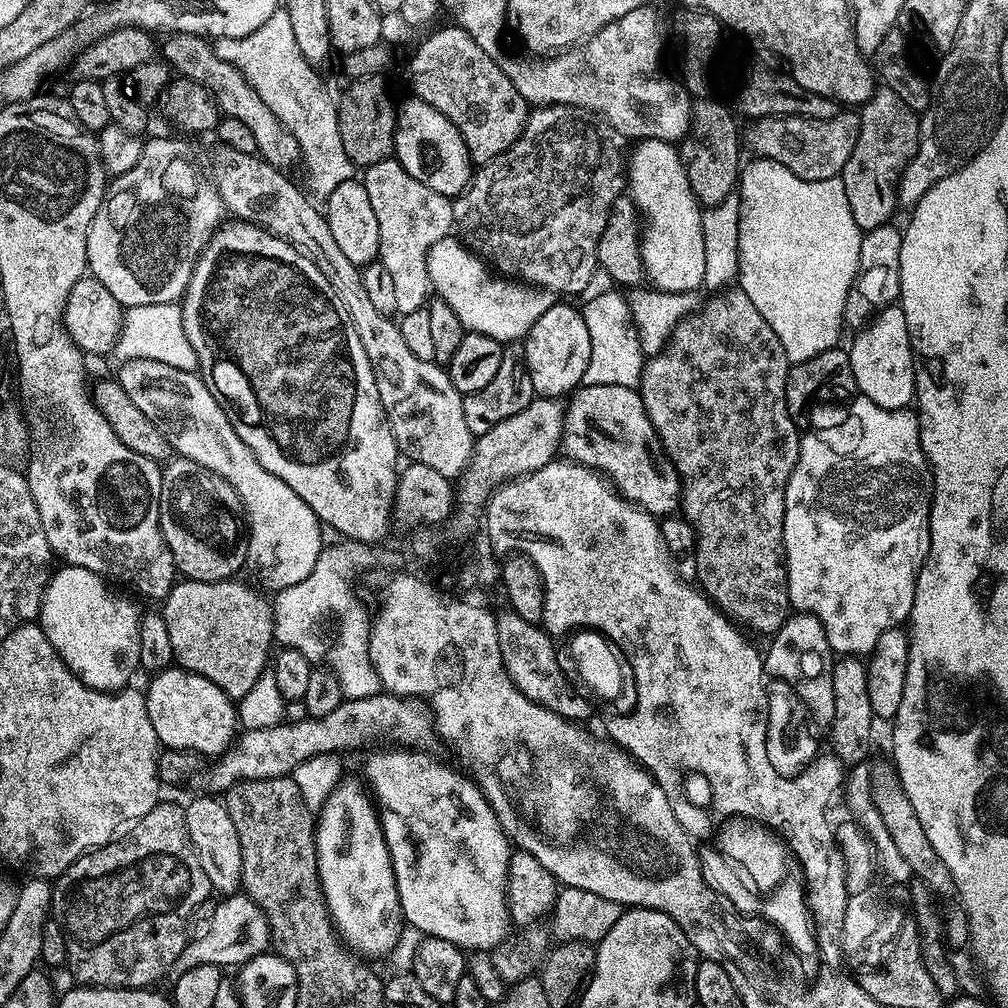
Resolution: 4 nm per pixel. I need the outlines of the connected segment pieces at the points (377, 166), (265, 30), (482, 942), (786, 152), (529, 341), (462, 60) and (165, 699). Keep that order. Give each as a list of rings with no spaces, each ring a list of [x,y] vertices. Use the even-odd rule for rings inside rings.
[[[394,158],[374,162],[374,166],[363,169],[362,182],[378,217],[378,260],[386,266],[394,282],[396,312],[403,314],[425,307],[432,288],[428,255],[443,236],[453,231],[452,200],[430,190],[430,186],[418,182],[418,178],[410,178]]]
[[[277,10],[258,30],[254,30],[254,34],[246,34],[242,38],[222,38],[215,41],[214,47],[216,56],[230,62],[243,74],[250,86],[258,90],[258,98],[262,98],[262,102],[266,102],[266,106],[270,106],[270,110],[274,110],[277,118],[288,127],[290,134],[294,134],[300,147],[303,167],[308,167],[308,182],[312,186],[313,197],[326,198],[334,194],[334,190],[342,186],[342,182],[353,179],[354,166],[346,158],[346,149],[342,147],[342,134],[338,134],[337,101],[324,89],[324,84],[316,73],[319,71],[298,48],[290,14]]]
[[[394,746],[389,752],[376,752],[368,760],[364,772],[368,775],[368,780],[372,783],[370,787],[371,795],[374,797],[374,804],[378,809],[381,830],[384,832],[386,846],[392,859],[392,869],[396,879],[396,889],[400,899],[400,910],[405,921],[408,920],[424,936],[437,936],[443,940],[458,942],[461,949],[469,950],[491,950],[503,943],[509,935],[510,921],[508,919],[507,896],[504,893],[504,886],[507,880],[508,859],[513,854],[510,847],[508,835],[502,830],[494,810],[488,805],[488,800],[481,792],[476,781],[469,778],[463,771],[455,772],[448,764],[443,764],[440,760],[435,760],[432,756],[427,756],[424,752],[411,752],[404,746]]]
[[[840,110],[834,118],[829,120],[815,120],[814,118],[802,118],[801,116],[767,116],[764,120],[755,121],[752,132],[752,140],[761,157],[774,162],[782,162],[792,172],[797,172],[804,180],[825,180],[834,178],[843,173],[846,161],[850,159],[850,153],[858,142],[860,133],[860,117],[855,111]]]
[[[557,302],[534,322],[522,341],[526,366],[530,370],[533,393],[540,398],[564,398],[584,384],[586,366],[590,366],[590,330],[586,330],[579,307]]]
[[[459,26],[432,32],[416,48],[416,57],[408,64],[411,95],[434,106],[459,130],[468,148],[468,159],[479,166],[498,158],[522,134],[530,105],[518,94],[514,82],[499,64],[466,30]]]
[[[173,666],[155,673],[144,692],[146,710],[150,714],[150,722],[154,722],[154,734],[164,748],[185,748],[195,750],[201,757],[215,758],[226,751],[238,735],[237,705],[214,682],[202,678],[184,668]]]

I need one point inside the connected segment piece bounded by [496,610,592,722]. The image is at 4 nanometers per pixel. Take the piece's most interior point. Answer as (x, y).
(530, 658)

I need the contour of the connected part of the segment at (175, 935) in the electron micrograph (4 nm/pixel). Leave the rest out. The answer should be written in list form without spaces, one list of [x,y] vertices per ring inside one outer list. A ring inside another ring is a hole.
[[[157,803],[150,814],[137,820],[109,844],[84,853],[55,881],[52,890],[54,916],[64,932],[67,967],[76,975],[77,985],[94,988],[148,988],[155,985],[152,984],[155,980],[175,969],[189,941],[186,929],[192,911],[209,899],[213,891],[190,842],[183,807],[179,803],[164,803]]]

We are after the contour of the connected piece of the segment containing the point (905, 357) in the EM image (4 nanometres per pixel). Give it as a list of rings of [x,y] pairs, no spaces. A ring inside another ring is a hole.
[[[889,306],[877,312],[868,321],[863,330],[855,333],[856,341],[852,348],[847,349],[850,366],[854,370],[856,387],[859,395],[865,396],[883,408],[908,408],[913,403],[916,394],[916,357],[912,355],[910,330],[906,326],[906,314],[899,306]]]

